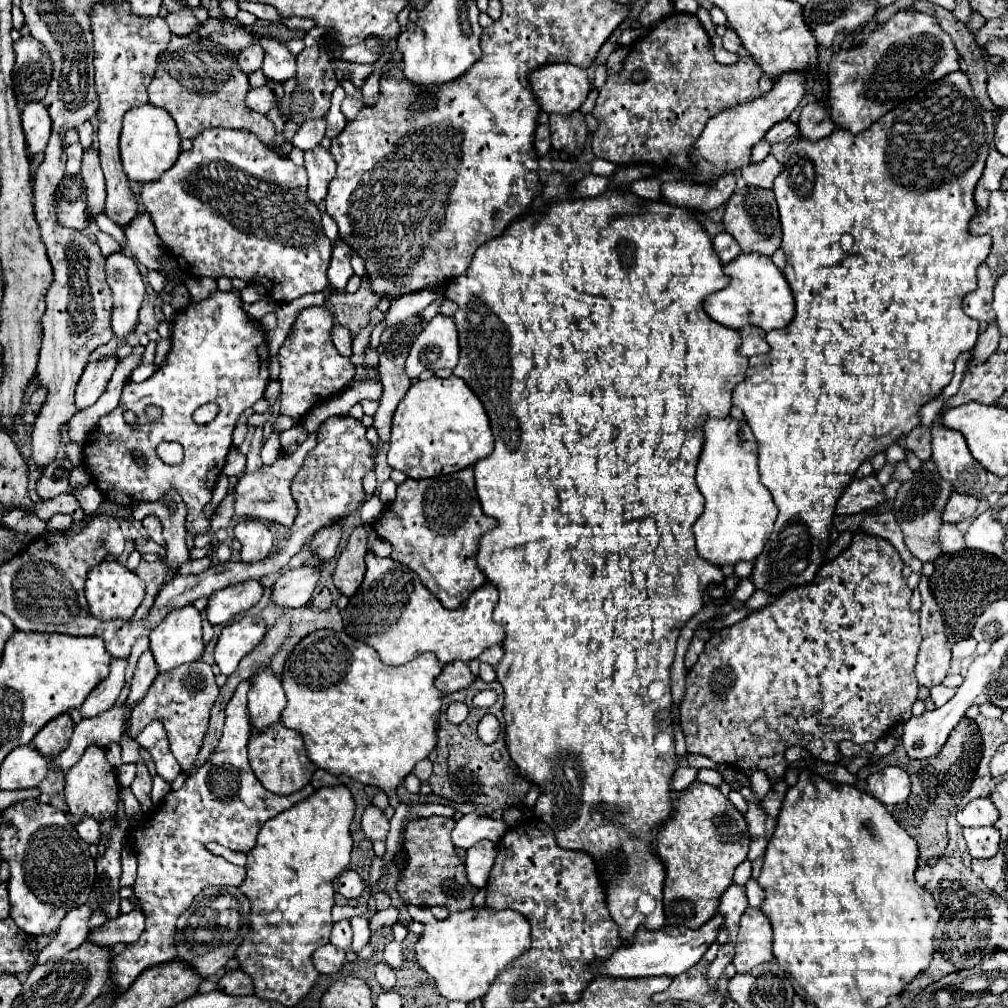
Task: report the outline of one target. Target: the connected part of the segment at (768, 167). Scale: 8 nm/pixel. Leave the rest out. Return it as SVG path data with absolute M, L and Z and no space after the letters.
M769 155L759 165L743 167L741 175L743 175L747 185L755 185L755 187L763 187L763 189L773 189L773 179L779 175L779 171L781 171L781 163L773 155Z

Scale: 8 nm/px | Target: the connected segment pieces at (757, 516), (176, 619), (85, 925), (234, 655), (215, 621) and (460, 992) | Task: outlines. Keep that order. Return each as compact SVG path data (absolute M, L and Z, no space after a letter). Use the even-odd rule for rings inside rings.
M733 417L725 419L707 419L703 425L703 451L697 463L697 487L701 495L705 497L705 511L695 521L693 533L697 539L697 551L707 561L725 567L735 565L737 561L753 561L767 543L767 537L771 535L773 523L777 519L775 503L771 501L771 493L767 493L767 487L759 481L759 469L757 469L757 441L745 421L737 421Z
M193 603L173 609L151 631L151 651L159 673L199 659L203 649L201 613L193 607Z
M81 905L81 907L71 909L63 917L59 931L51 937L51 943L39 953L37 963L45 963L49 959L59 959L65 953L77 949L89 937L91 915L93 915L93 909L89 905Z
M243 617L223 627L219 641L215 645L215 663L223 675L231 675L239 661L251 653L267 633L263 617Z
M245 581L243 585L231 585L227 589L215 591L207 601L207 621L211 625L223 625L231 617L253 607L263 595L263 585L259 581Z
M407 905L413 919L425 925L419 943L415 945L415 957L421 969L429 973L439 995L447 1001L471 1003L481 999L493 979L531 945L527 919L511 909L495 913L487 907L471 907L461 913L451 913L447 919L437 921L429 909Z

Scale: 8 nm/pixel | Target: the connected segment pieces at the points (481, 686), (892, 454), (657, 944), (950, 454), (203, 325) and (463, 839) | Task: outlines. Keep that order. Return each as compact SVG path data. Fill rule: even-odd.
M481 679L475 681L475 685L471 685L471 689L459 691L459 693L451 693L443 697L443 709L449 707L449 703L453 701L461 701L461 703L473 703L473 695L477 695L479 691L491 689L497 693L497 703L489 709L479 709L479 707L471 707L471 715L467 717L465 723L461 725L451 725L445 717L445 713L441 715L439 721L439 743L437 743L437 761L433 763L433 777L429 779L429 785L433 787L433 793L439 797L445 797L449 801L455 803L471 803L477 807L479 813L487 813L491 815L497 809L507 809L511 805L519 805L527 791L531 789L531 783L527 779L523 779L513 761L509 761L509 753L507 753L507 745L505 745L505 733L501 731L497 741L491 745L485 745L479 735L477 735L477 723L483 719L485 713L491 713L499 719L499 723L503 721L501 715L501 707L503 707L503 687L499 687L497 681L493 683L485 683ZM499 751L501 753L501 761L493 761L493 753Z
M895 443L895 445L891 445L891 447L889 447L889 451L885 453L885 459L887 459L887 463L897 465L897 463L901 463L901 461L905 459L905 451Z
M717 913L711 921L707 921L701 929L691 931L683 927L663 927L659 931L639 929L635 941L629 945L621 945L607 961L595 961L591 971L607 973L611 977L651 977L651 975L667 975L677 977L691 969L705 955L709 945L717 939L717 931L723 927L723 915Z
M941 413L931 425L933 459L939 475L947 479L957 493L981 495L987 485L987 471L971 457L965 437L941 423Z
M233 289L231 293L213 293L209 299L197 303L197 305L189 305L185 311L179 311L173 319L173 337L171 337L171 351L165 359L165 365L161 365L149 379L145 379L143 383L133 383L127 381L121 393L121 401L119 407L121 409L113 409L111 413L103 415L97 425L91 429L89 439L85 441L83 447L83 455L85 455L85 467L91 473L93 483L97 485L97 489L115 505L135 505L135 503L147 503L147 501L157 501L159 497L165 495L165 491L177 489L187 505L187 521L185 521L185 529L191 535L203 535L209 531L211 521L209 517L203 513L203 507L211 501L213 495L213 487L215 481L219 479L223 467L225 467L225 457L231 449L231 433L235 429L235 421L239 419L239 415L247 409L253 407L253 403L257 399L263 397L263 391L269 383L269 351L267 351L267 335L263 331L263 327L255 321L251 321L247 317L247 313L241 309L243 301L237 289ZM205 403L217 403L221 407L219 415L209 423L209 425L197 425L193 421L193 411ZM149 405L161 407L161 419L159 421L149 421L145 409ZM131 409L135 411L135 415L139 417L137 427L129 427L123 419L123 411ZM161 441L177 441L183 451L183 463L181 465L167 465L163 463L157 453L155 447ZM137 449L143 453L143 457L147 459L147 465L139 465L135 463L135 459L131 457L131 451Z
M469 813L469 815L463 815L455 823L455 827L451 831L451 839L453 839L455 847L469 849L471 845L475 845L481 839L489 839L489 841L498 843L506 831L505 823L501 819L481 817L477 813Z

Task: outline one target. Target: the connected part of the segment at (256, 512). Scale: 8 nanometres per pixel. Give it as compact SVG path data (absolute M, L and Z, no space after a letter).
M312 433L295 453L291 453L291 455L281 453L279 459L275 461L275 465L261 467L259 471L245 473L243 477L239 477L239 481L235 485L235 515L275 521L275 523L291 527L297 517L297 503L293 501L291 494L291 479L297 475L307 453L317 445L317 442L317 433Z

